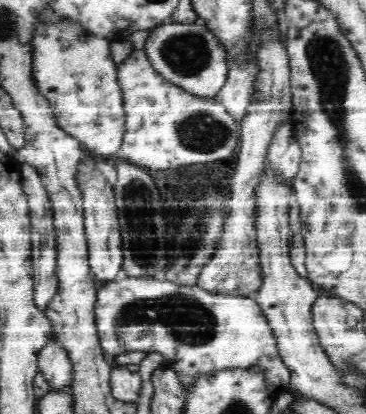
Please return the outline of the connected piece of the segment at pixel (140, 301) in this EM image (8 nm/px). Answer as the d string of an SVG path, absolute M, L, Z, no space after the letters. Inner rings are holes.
M122 274L117 279L104 282L98 291L94 309L97 330L106 353L119 355L125 351L156 353L162 357L162 367L175 372L181 388L188 394L197 382L222 372L223 370L243 370L251 365L265 369L264 378L273 395L291 391L291 370L283 363L277 339L269 324L263 308L257 303L255 295L231 295L215 293L203 289L198 283L183 285L173 283L166 276Z

